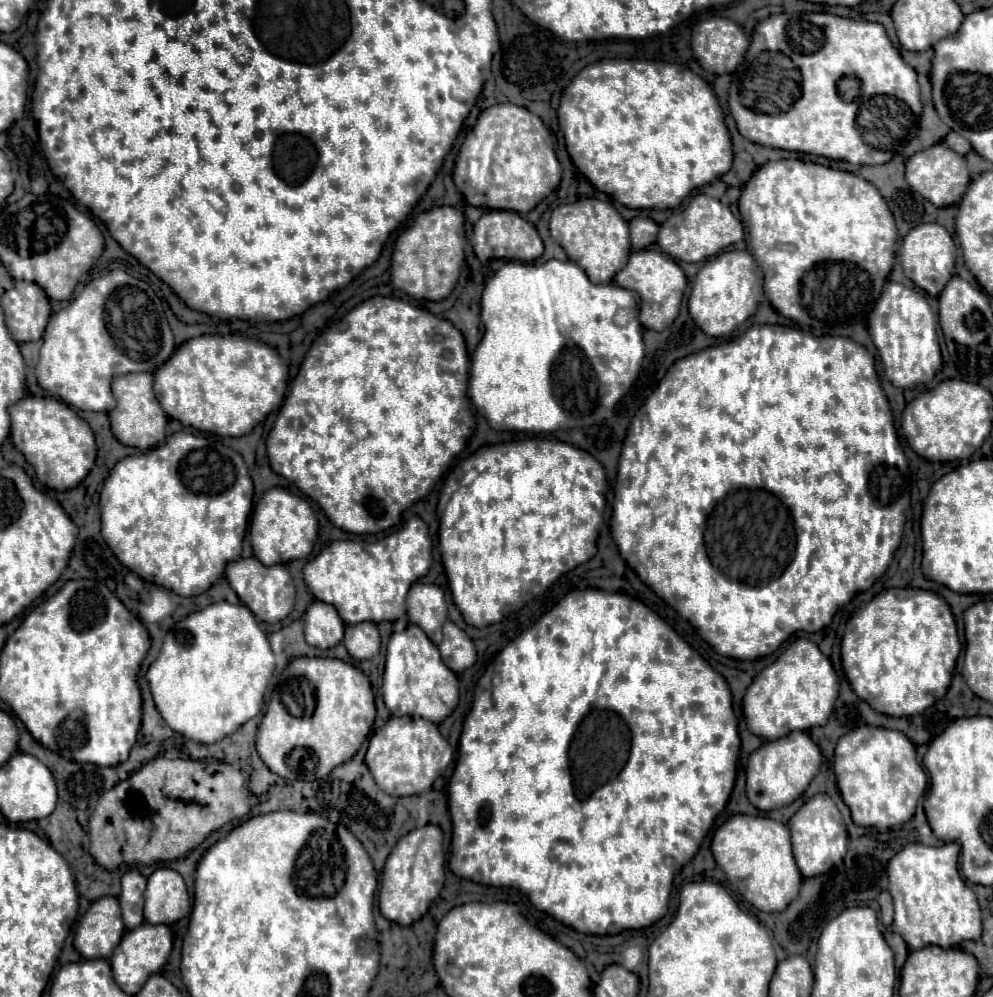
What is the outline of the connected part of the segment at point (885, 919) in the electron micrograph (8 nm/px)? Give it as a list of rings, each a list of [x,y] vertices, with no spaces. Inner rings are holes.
[[[883,890],[883,892],[879,894],[877,902],[879,902],[879,908],[881,908],[881,922],[883,922],[885,926],[889,926],[889,924],[893,922],[893,902],[891,902],[889,892]]]

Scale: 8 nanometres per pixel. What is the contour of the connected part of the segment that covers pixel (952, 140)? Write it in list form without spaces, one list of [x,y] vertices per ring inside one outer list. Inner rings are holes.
[[[949,132],[943,142],[945,142],[951,150],[955,150],[957,154],[961,154],[961,156],[965,156],[965,154],[971,150],[971,144],[969,144],[961,134],[957,134],[957,132]]]

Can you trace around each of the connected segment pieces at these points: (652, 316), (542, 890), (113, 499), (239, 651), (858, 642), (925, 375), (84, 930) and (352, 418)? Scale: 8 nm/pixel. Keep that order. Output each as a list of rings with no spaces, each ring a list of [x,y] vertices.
[[[637,250],[629,256],[627,266],[617,272],[615,282],[621,288],[635,290],[641,298],[641,310],[639,320],[647,330],[665,330],[673,324],[673,320],[679,314],[679,306],[683,300],[683,292],[687,288],[685,272],[677,262],[673,262],[669,256],[655,252],[655,250]]]
[[[587,588],[575,590],[569,596],[575,600],[557,602],[529,630],[524,630],[496,654],[477,683],[449,782],[449,812],[453,820],[453,856],[449,868],[453,874],[479,884],[519,888],[529,896],[537,910],[551,914],[555,920],[583,934],[619,934],[623,930],[651,926],[657,918],[667,914],[675,872],[697,854],[715,816],[729,801],[737,775],[741,740],[725,678],[717,674],[663,618],[659,618],[659,614],[627,594]]]
[[[175,432],[169,438],[169,442],[165,442],[165,444],[151,448],[143,454],[127,456],[127,458],[119,460],[115,464],[115,468],[111,470],[111,474],[107,476],[107,480],[103,482],[99,506],[101,506],[101,534],[123,566],[127,566],[129,570],[139,574],[143,580],[159,584],[163,588],[169,588],[179,596],[197,596],[197,594],[203,594],[209,586],[213,586],[223,576],[227,562],[237,560],[241,556],[241,542],[243,542],[247,518],[249,518],[249,512],[253,506],[253,480],[249,476],[249,470],[241,458],[241,454],[237,454],[229,446],[225,446],[221,442],[213,442],[205,436],[195,436],[191,432]]]
[[[215,602],[167,634],[147,680],[163,720],[185,738],[211,744],[233,734],[261,710],[273,668],[275,656],[253,612],[245,604]]]
[[[891,588],[877,594],[848,620],[841,660],[855,694],[889,716],[915,716],[943,698],[961,652],[949,604],[935,592]]]
[[[887,282],[873,312],[869,314],[867,328],[873,344],[883,362],[885,378],[897,388],[915,388],[933,380],[941,368],[941,348],[937,336],[937,314],[931,310],[923,294],[899,282]]]
[[[103,896],[81,918],[73,944],[83,958],[109,958],[123,932],[125,926],[117,898]]]
[[[373,296],[365,302],[361,302],[359,306],[355,306],[355,310],[351,310],[332,324],[323,332],[323,336],[319,336],[313,342],[311,350],[307,352],[307,356],[301,364],[297,378],[291,384],[285,404],[279,410],[275,426],[269,432],[269,438],[267,438],[269,464],[271,464],[273,472],[285,476],[303,494],[313,498],[323,508],[327,518],[341,530],[351,532],[351,534],[383,532],[383,530],[399,523],[403,510],[407,510],[413,502],[425,498],[433,490],[436,483],[440,482],[453,466],[451,462],[455,460],[455,456],[458,456],[466,447],[473,434],[473,428],[475,428],[471,402],[467,398],[468,378],[469,356],[467,356],[465,340],[463,340],[461,332],[449,320],[439,318],[439,316],[431,314],[429,310],[413,306],[405,300],[397,300],[397,298],[389,298],[389,296]]]

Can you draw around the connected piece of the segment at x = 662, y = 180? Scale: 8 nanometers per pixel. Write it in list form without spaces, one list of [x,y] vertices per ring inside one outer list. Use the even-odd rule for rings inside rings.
[[[599,60],[595,64],[585,66],[573,82],[565,88],[559,100],[557,108],[559,116],[559,126],[565,134],[565,144],[567,152],[573,160],[577,170],[591,183],[598,191],[611,196],[616,202],[621,202],[627,208],[655,208],[655,210],[667,210],[667,208],[677,208],[691,190],[703,188],[705,184],[713,182],[721,174],[729,172],[731,162],[733,162],[733,150],[731,150],[731,138],[725,128],[723,112],[719,108],[719,102],[711,90],[711,86],[697,76],[693,70],[679,66],[679,64],[669,64],[669,62],[647,62],[647,60]]]

